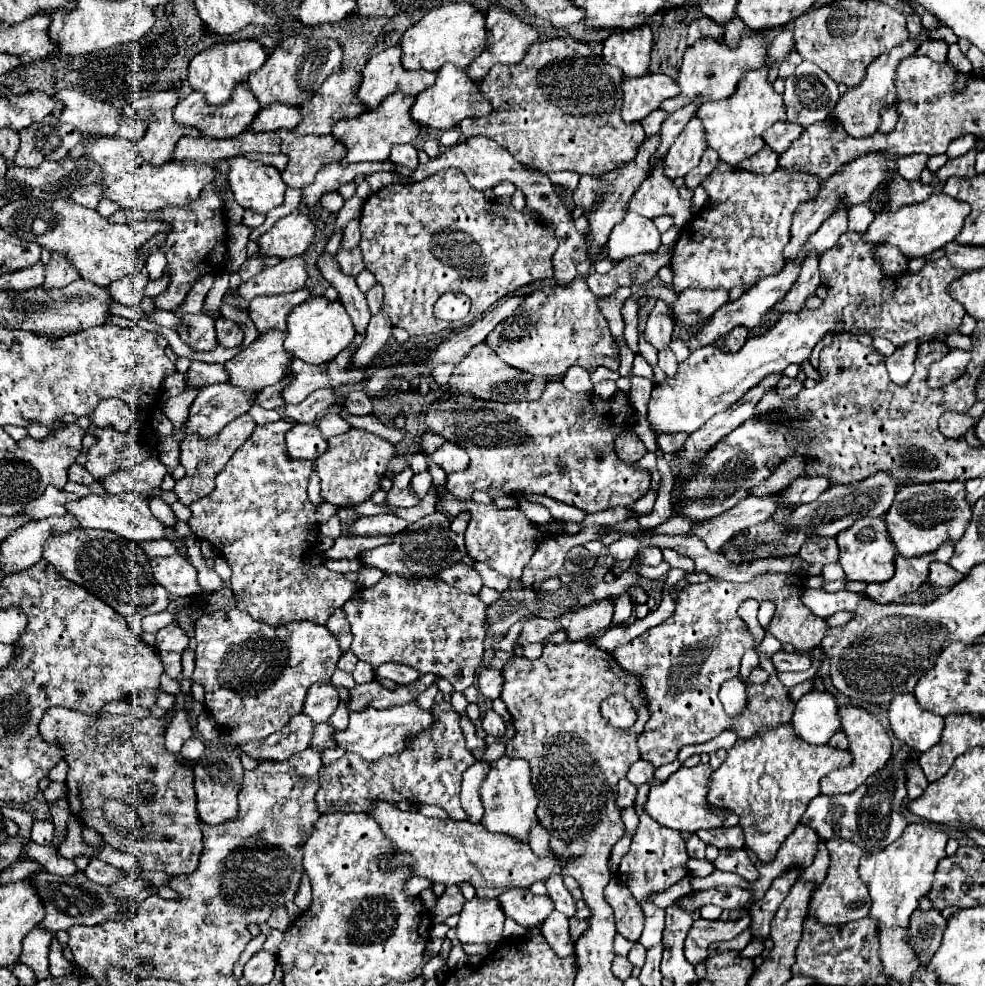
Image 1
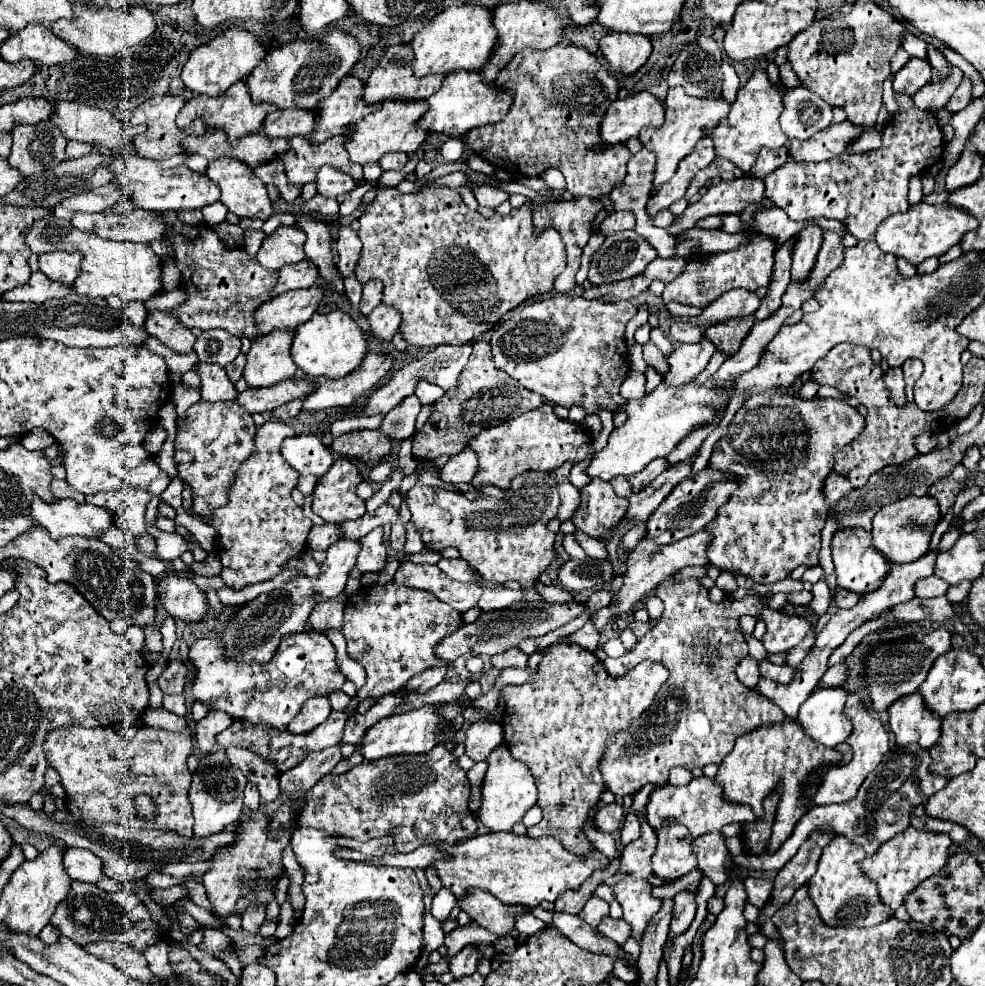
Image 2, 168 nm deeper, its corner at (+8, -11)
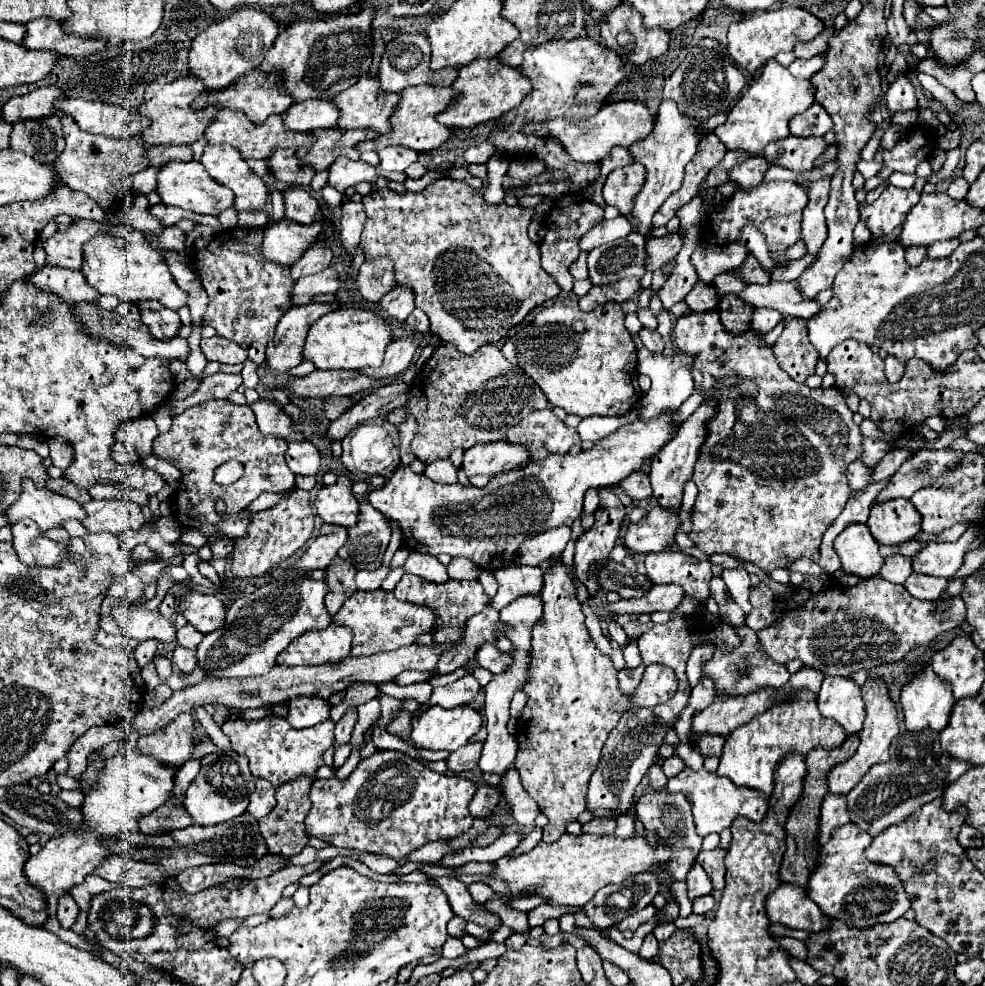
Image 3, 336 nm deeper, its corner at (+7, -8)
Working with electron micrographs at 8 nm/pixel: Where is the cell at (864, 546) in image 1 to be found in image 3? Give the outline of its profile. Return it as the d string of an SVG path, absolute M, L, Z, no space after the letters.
M848 524L836 538L834 548L842 560L842 570L860 578L872 578L880 572L884 560L878 554L880 544L866 524Z

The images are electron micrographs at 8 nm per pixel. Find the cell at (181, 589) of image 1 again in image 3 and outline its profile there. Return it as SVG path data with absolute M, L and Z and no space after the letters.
M194 590L182 594L178 606L186 616L186 620L202 634L210 634L224 626L226 606L218 596Z

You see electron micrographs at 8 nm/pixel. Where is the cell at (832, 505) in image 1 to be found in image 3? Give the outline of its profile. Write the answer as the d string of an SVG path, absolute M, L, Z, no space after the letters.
M950 448L914 454L892 476L890 486L878 494L876 502L886 502L894 498L910 498L916 490L926 486L930 478L938 478L938 474L946 470L946 466L954 466L954 462L958 462L958 458L962 456L964 456L962 452L954 452Z

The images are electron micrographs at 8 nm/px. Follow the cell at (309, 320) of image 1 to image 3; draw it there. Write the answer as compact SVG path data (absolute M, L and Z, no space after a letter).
M344 306L314 322L302 354L312 360L318 370L360 370L366 366L382 366L382 356L390 342L392 328L388 318L372 310Z

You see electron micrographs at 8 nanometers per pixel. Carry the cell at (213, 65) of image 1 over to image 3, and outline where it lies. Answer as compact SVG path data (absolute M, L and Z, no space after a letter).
M244 8L238 12L232 12L226 20L216 22L208 26L204 32L200 32L192 40L192 50L190 50L190 72L210 88L210 90L222 90L236 78L244 76L246 72L258 68L270 50L274 38L278 36L280 26L272 18L272 14L266 14L262 10L254 8Z

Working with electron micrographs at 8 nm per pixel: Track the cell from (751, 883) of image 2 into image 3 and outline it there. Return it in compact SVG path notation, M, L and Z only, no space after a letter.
M782 882L780 888L768 898L766 910L772 922L808 932L824 932L832 922L800 886L786 882Z

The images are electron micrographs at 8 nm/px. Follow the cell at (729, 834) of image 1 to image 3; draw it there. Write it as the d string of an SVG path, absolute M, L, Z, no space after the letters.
M714 848L714 850L708 850L708 852L700 852L698 858L696 858L704 866L704 870L708 872L708 876L712 878L714 890L722 890L724 888L724 874L726 874L724 856L726 856L724 850Z

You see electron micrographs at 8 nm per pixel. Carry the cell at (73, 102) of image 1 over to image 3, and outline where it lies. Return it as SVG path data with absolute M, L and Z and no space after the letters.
M62 98L56 104L64 114L72 116L78 126L90 134L104 134L108 138L122 138L132 122L132 114L124 108L100 100Z

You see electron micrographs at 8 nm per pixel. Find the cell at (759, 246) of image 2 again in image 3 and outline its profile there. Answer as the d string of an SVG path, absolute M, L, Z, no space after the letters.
M752 254L746 260L746 266L740 266L736 270L736 274L740 274L744 278L744 282L748 282L748 284L766 284L766 282L770 282L770 274L758 264L758 260Z

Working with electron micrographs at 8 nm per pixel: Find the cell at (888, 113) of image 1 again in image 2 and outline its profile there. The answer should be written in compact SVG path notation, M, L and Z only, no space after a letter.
M863 131L861 137L857 137L857 141L849 147L849 153L871 151L871 149L877 149L879 145L881 145L881 133L879 131Z

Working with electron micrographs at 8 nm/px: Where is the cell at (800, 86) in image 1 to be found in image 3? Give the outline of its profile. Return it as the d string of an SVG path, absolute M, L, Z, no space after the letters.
M814 104L806 112L796 114L790 120L790 134L808 138L808 136L824 136L828 130L832 130L832 120L828 118L826 110L822 106Z

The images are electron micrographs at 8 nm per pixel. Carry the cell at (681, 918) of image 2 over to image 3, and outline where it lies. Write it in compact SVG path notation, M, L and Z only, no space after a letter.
M694 862L688 876L686 876L686 882L688 882L688 898L694 900L698 896L706 896L712 892L712 882L710 882L710 876L706 874L706 870Z

